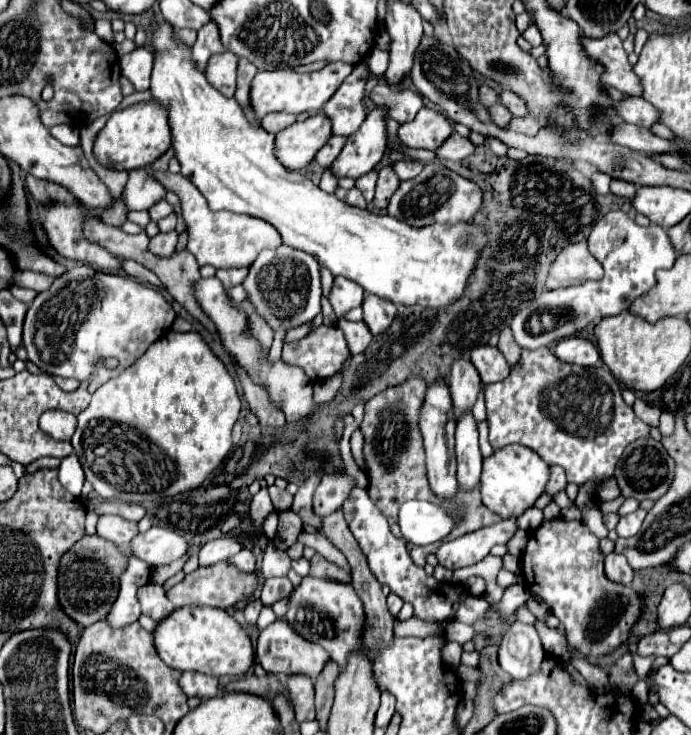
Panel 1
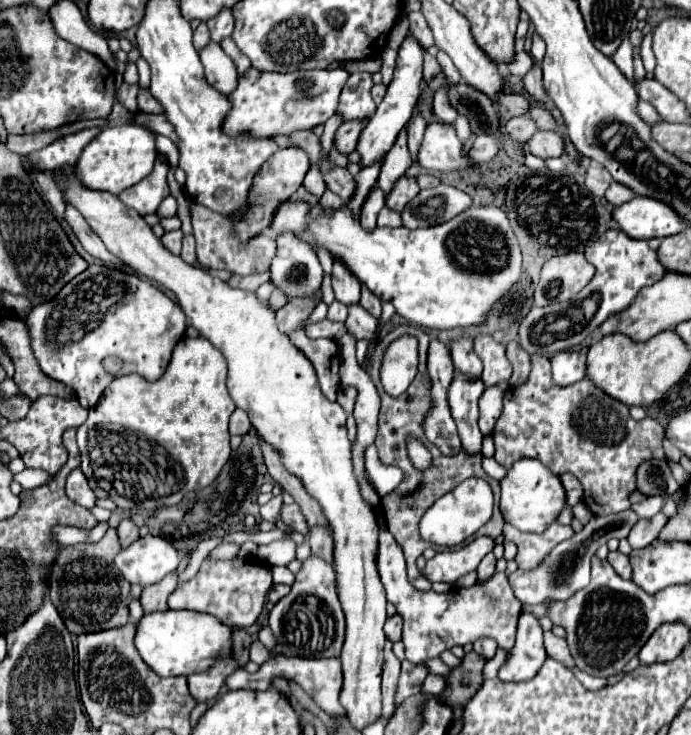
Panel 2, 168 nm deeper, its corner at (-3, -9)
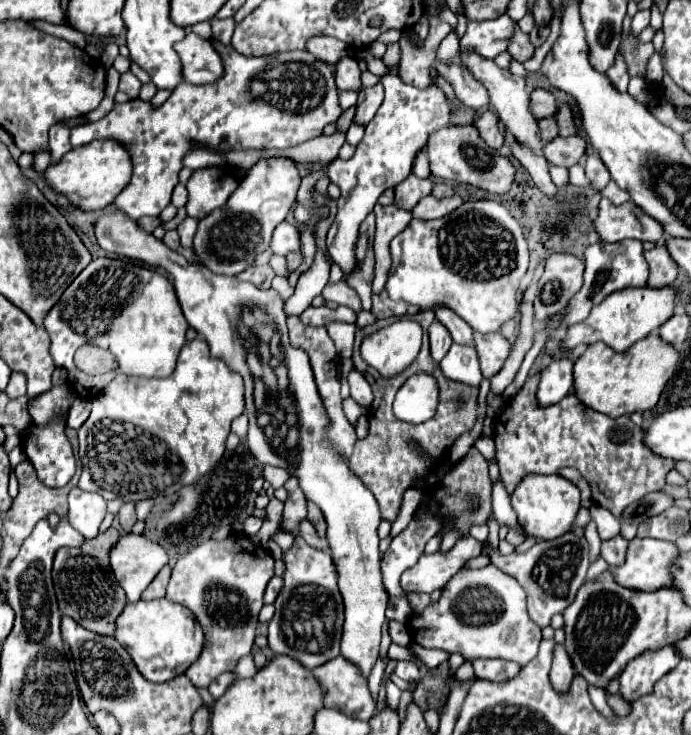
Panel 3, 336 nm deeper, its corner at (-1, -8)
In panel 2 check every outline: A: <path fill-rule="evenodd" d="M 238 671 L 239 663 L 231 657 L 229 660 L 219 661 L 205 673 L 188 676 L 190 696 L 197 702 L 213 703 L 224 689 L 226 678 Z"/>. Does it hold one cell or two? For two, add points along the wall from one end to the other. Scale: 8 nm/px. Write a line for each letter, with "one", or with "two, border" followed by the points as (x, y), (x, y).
A: one

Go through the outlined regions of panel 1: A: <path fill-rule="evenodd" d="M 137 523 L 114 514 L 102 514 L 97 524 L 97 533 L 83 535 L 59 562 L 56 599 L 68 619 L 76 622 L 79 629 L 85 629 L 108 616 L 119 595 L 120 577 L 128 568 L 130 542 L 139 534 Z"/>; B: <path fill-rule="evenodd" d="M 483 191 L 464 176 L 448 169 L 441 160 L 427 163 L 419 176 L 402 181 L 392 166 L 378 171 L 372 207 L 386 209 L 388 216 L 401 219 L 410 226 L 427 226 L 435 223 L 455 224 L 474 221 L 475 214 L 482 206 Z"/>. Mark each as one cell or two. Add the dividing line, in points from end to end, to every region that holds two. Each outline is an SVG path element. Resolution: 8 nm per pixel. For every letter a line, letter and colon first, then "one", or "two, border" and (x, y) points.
A: two, border (96, 534), (109, 539), (126, 552)
B: two, border (401, 180), (390, 197), (386, 209)

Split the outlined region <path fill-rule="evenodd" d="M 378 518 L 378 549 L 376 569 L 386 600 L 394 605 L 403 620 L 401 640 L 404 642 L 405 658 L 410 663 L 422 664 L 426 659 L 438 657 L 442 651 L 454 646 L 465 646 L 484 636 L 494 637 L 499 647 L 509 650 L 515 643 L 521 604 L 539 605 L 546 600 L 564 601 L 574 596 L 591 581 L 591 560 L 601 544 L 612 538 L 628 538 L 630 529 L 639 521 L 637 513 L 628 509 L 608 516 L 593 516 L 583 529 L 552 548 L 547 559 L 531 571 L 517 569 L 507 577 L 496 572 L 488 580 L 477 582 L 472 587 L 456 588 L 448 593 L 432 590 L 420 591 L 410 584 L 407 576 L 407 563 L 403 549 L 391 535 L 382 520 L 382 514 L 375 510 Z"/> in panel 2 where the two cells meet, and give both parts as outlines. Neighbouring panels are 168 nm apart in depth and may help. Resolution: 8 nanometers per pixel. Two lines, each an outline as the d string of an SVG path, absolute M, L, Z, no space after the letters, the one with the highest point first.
M375 510L378 518L378 549L376 569L386 600L394 605L403 620L401 640L404 642L405 658L410 663L422 664L426 659L438 657L442 651L454 646L465 646L484 636L494 637L499 647L509 650L515 643L518 620L521 614L521 601L509 585L505 573L496 572L488 580L477 582L472 587L456 588L448 593L436 593L432 590L420 591L410 584L407 576L407 563L403 549L391 535L382 520L382 514Z
M628 509L620 513L613 513L608 516L593 516L583 529L572 535L569 539L562 541L552 548L547 559L531 571L517 569L508 576L509 585L514 596L521 604L539 605L546 600L564 601L574 596L591 581L591 560L601 544L607 544L612 538L622 540L628 538L630 529L639 521L637 513Z

